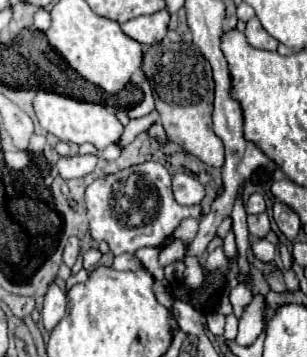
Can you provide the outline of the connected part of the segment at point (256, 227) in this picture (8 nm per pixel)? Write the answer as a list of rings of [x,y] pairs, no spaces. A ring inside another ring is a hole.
[[[250,214],[248,216],[248,228],[250,234],[256,238],[264,238],[270,232],[270,222],[268,222],[268,214]]]

